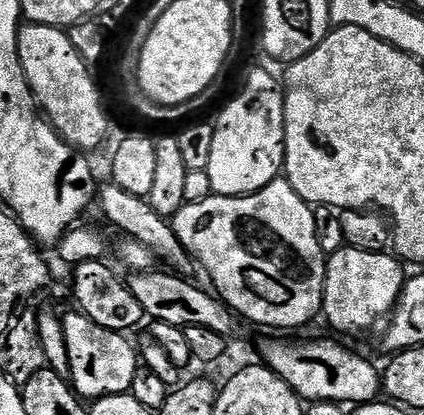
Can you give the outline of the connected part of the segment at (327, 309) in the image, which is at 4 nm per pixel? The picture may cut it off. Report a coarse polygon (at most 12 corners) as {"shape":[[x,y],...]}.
{"shape":[[343,247],[329,254],[322,313],[362,333],[402,294],[403,262]]}

